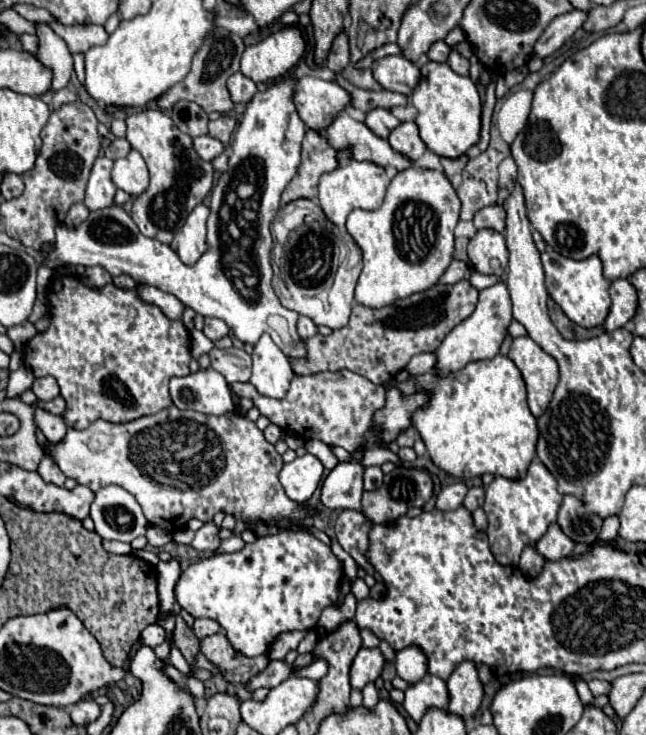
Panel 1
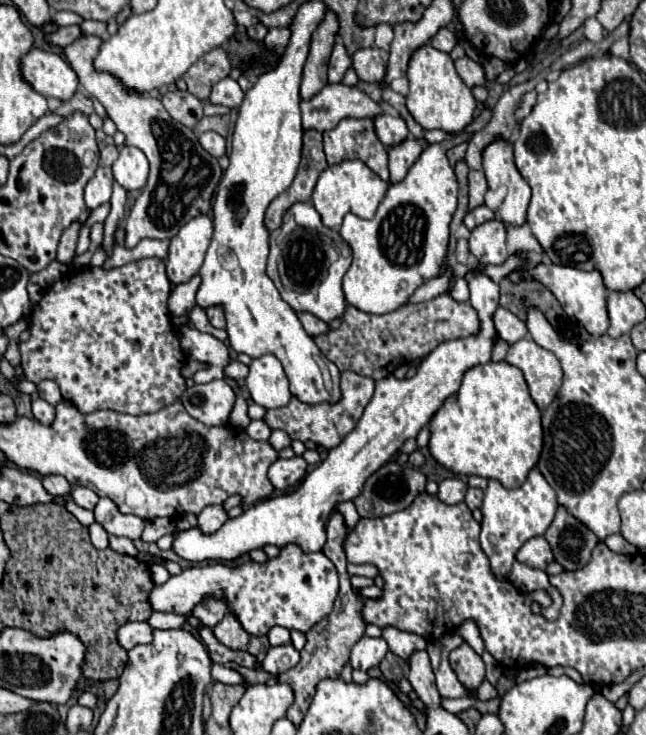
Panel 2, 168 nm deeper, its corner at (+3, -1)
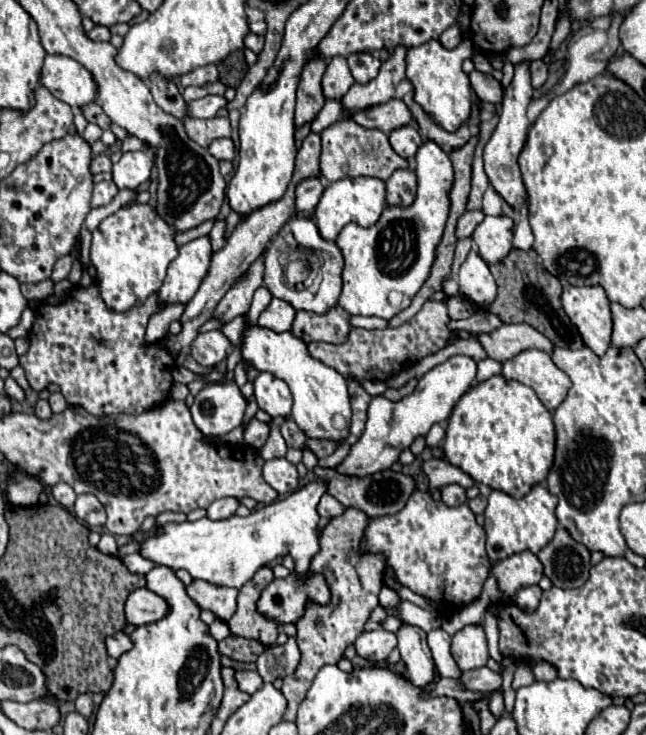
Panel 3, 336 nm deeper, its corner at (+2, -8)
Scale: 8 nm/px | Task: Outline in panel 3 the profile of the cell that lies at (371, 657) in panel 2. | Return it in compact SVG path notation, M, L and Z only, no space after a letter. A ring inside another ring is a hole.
M383 628L363 632L355 642L357 654L371 660L371 662L385 660L395 646L397 646L397 636L393 632L383 630Z

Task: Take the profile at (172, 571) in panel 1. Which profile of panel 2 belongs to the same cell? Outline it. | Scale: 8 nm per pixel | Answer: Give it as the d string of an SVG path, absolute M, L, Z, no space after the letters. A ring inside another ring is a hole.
M152 613L148 623L154 629L180 629L184 625L184 616L176 613Z

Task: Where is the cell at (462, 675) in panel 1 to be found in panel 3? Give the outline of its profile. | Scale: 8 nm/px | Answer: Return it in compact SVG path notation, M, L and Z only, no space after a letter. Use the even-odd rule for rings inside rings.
M469 624L461 628L451 640L451 654L463 672L485 666L489 660L489 652L483 626Z

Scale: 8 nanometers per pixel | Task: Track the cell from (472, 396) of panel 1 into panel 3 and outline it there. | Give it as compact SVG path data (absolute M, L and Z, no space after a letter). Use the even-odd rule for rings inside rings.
M493 376L481 382L477 388L471 388L457 402L445 432L445 458L467 472L477 484L491 486L495 490L503 490L509 496L525 496L535 484L543 482L553 466L555 456L555 424L551 412L541 404L537 394L515 380L507 380L503 376Z

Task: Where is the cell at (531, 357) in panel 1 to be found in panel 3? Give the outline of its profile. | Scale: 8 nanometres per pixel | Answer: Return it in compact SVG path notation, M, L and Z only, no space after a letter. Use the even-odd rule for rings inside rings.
M525 350L503 362L503 376L533 388L551 412L565 400L571 388L569 376L559 370L543 350Z

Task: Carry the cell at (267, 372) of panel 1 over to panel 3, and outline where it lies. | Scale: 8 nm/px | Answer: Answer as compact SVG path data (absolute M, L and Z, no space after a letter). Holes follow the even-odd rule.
M261 372L253 384L255 384L255 400L263 412L267 412L273 418L291 414L293 398L289 386L283 380L269 376L269 372Z

